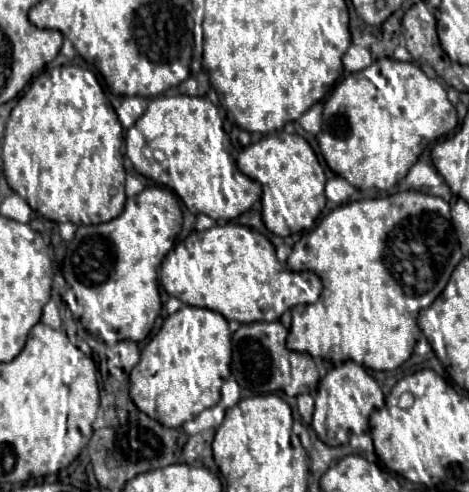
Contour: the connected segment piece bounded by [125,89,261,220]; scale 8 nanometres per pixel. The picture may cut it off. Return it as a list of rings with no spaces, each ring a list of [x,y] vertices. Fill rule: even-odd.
[[[210,89],[207,97],[209,100],[181,94],[151,98],[141,120],[126,131],[125,146],[135,170],[175,190],[193,214],[231,220],[252,208],[261,198],[261,188],[255,190],[255,182],[245,182],[249,177],[237,170],[226,148],[231,142],[224,130],[224,118],[215,106],[219,104],[218,95]]]

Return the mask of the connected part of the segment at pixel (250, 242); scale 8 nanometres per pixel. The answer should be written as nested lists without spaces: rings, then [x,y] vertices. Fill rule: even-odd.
[[[239,224],[213,226],[203,232],[193,230],[189,238],[167,254],[159,276],[169,296],[189,306],[215,310],[227,320],[241,324],[279,320],[285,310],[297,304],[311,304],[321,294],[321,282],[313,272],[291,272],[277,260],[267,236]]]

